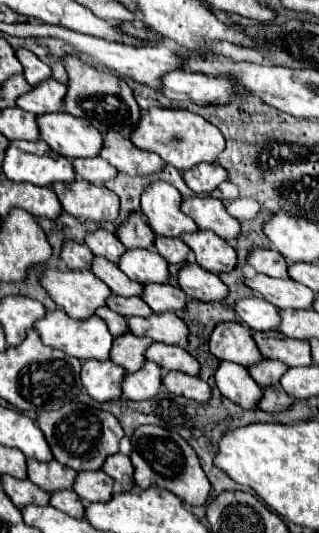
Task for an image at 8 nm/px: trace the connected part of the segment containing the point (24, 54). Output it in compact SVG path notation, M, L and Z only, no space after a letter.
M16 49L16 57L18 57L18 61L22 63L22 67L24 67L24 77L26 77L26 81L34 87L34 85L38 85L42 79L46 79L46 77L50 77L52 75L52 71L50 71L50 67L46 65L46 63L42 63L34 53L30 53L28 49Z

